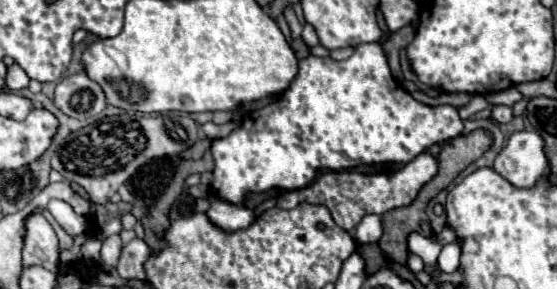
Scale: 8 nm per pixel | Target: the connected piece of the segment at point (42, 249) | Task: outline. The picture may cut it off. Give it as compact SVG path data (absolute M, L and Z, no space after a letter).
M41 212L29 214L25 220L25 236L23 236L23 266L39 264L51 272L57 272L59 262L59 244L51 224L45 220Z

